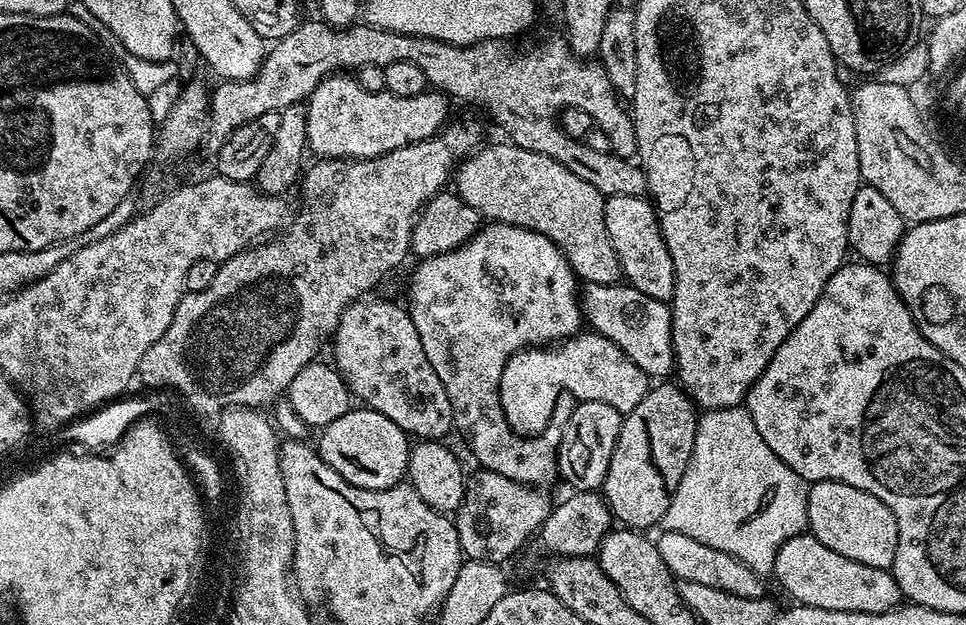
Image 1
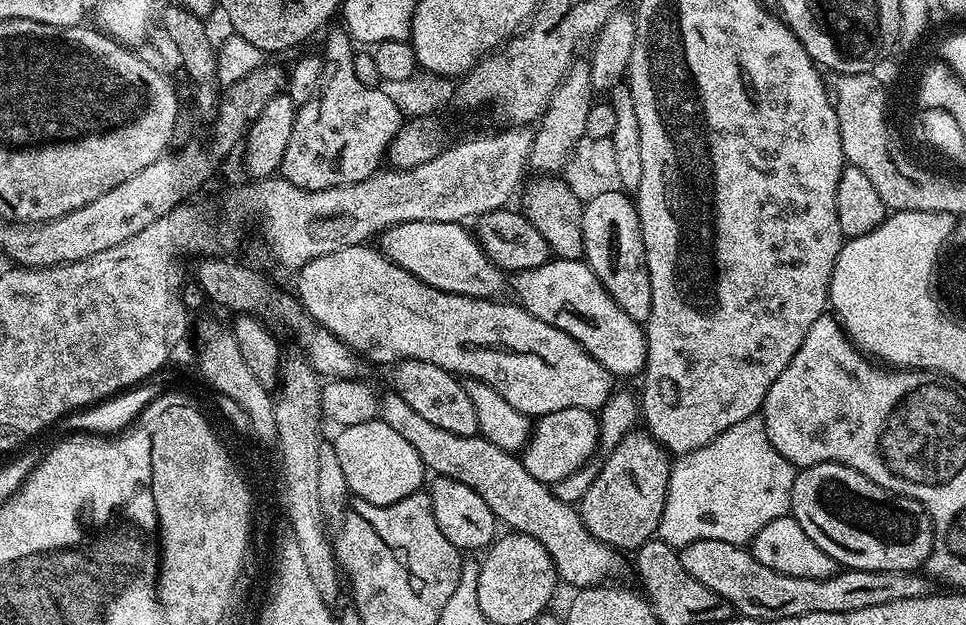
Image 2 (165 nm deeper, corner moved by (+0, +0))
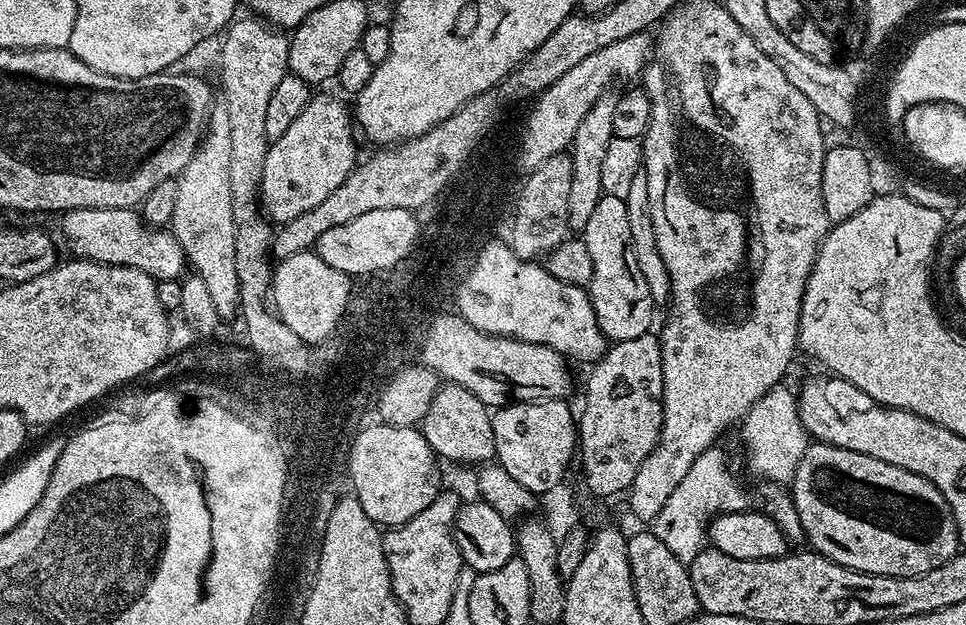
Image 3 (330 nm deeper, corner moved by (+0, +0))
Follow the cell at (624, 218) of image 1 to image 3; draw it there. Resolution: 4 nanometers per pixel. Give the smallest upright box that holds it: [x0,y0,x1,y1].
[582,195,654,342]

